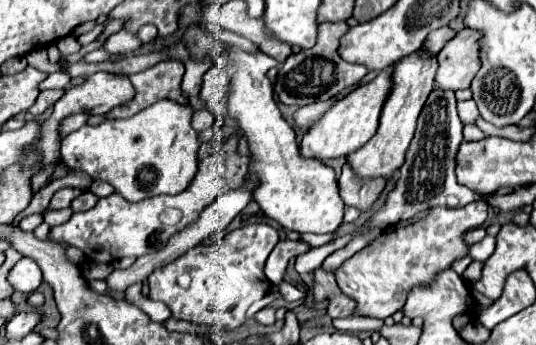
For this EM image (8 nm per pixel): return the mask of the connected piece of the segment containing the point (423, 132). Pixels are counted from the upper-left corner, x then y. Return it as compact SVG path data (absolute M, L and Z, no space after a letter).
M432 90L420 116L418 116L418 128L416 128L416 134L412 138L412 144L406 152L406 158L404 158L404 166L400 170L400 178L394 186L394 190L386 196L386 202L384 206L364 224L360 226L356 232L350 232L350 234L344 234L320 248L312 248L310 252L306 254L300 254L296 258L296 270L300 274L306 274L306 272L314 272L322 266L324 258L330 256L332 252L344 248L354 236L366 232L366 230L384 230L388 226L394 226L402 220L410 220L414 218L416 214L424 212L424 210L430 210L434 206L446 206L446 208L460 208L460 206L466 206L474 200L480 200L478 194L474 194L470 188L466 186L460 186L456 182L456 154L458 154L458 148L462 144L462 122L458 118L458 110L456 110L456 98L454 98L454 92L450 90Z

